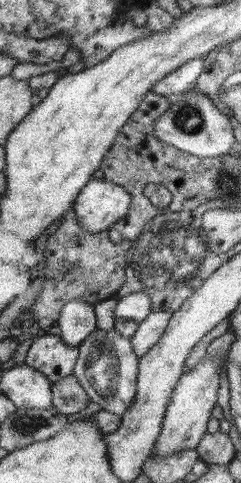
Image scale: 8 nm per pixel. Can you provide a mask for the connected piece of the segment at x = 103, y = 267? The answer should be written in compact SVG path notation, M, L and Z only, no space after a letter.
M72 213L66 216L58 229L48 238L46 250L43 250L43 260L46 266L40 268L42 290L38 302L26 310L28 317L38 322L40 329L50 330L62 314L62 308L74 299L80 299L90 304L98 304L113 297L126 280L126 253L132 241L123 239L120 244L114 244L109 238L109 231L90 233L78 224L78 219Z

